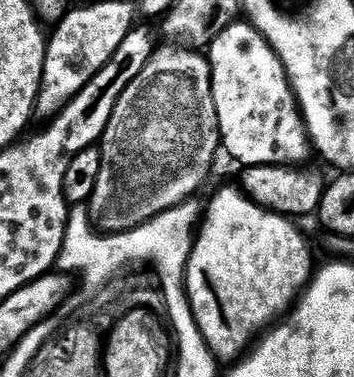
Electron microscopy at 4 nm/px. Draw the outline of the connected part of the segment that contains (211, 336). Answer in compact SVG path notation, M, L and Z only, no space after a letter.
M238 185L223 186L208 200L203 223L198 223L191 255L188 257L186 292L197 328L217 359L238 359L248 349L247 341L251 333L259 329L262 331L270 318L278 319L284 313L283 308L287 305L290 307L301 288L311 281L311 250L302 232L295 226L298 225L286 214L259 206Z

